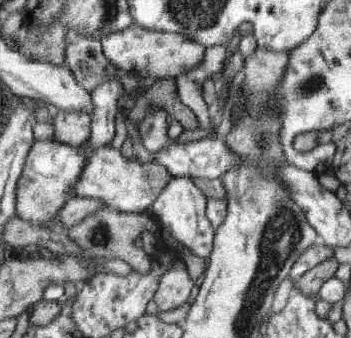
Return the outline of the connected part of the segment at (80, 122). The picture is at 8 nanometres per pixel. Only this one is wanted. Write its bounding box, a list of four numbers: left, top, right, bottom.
[53,110,91,147]

